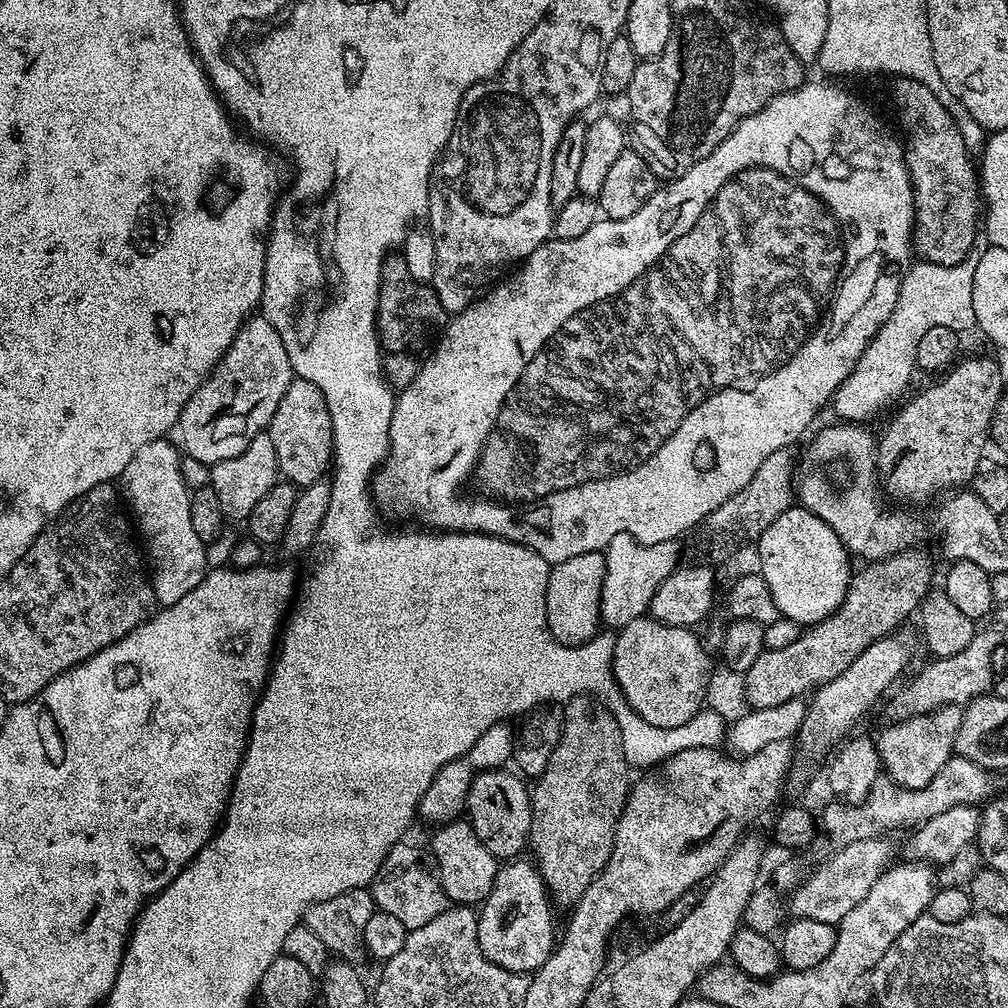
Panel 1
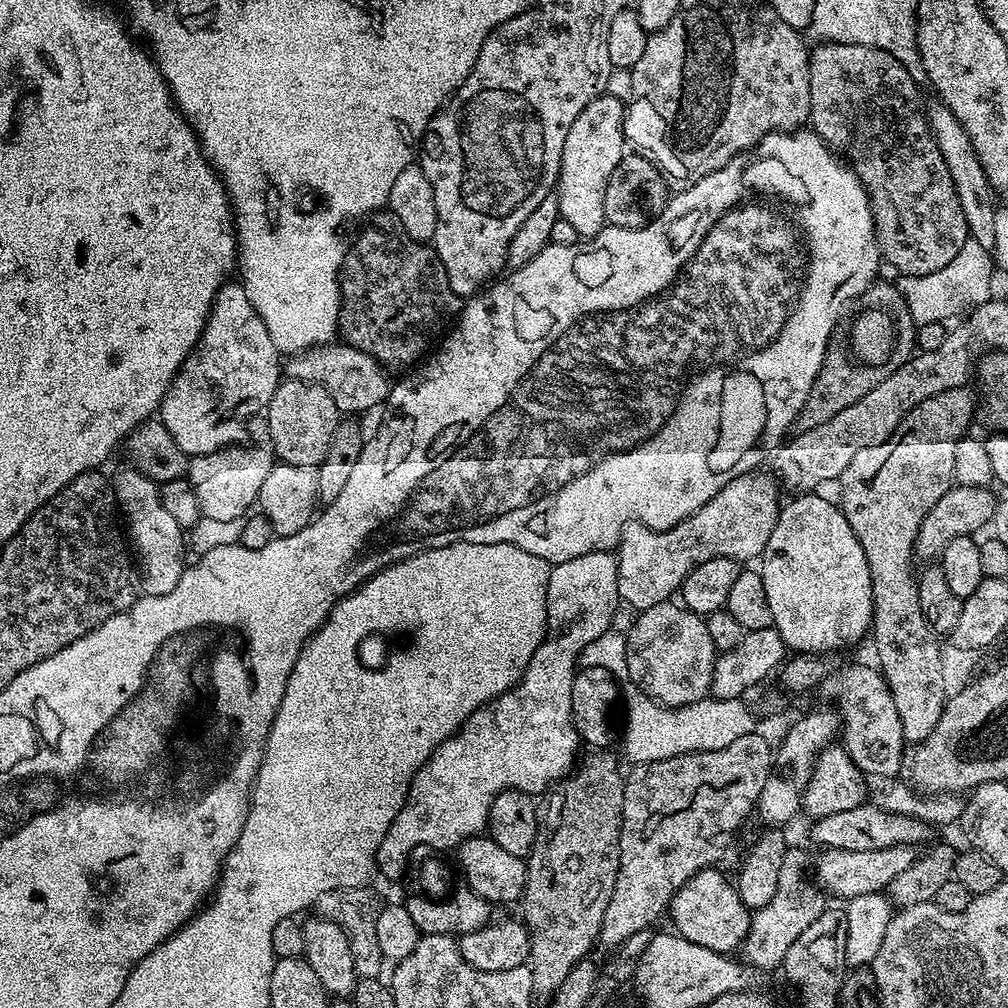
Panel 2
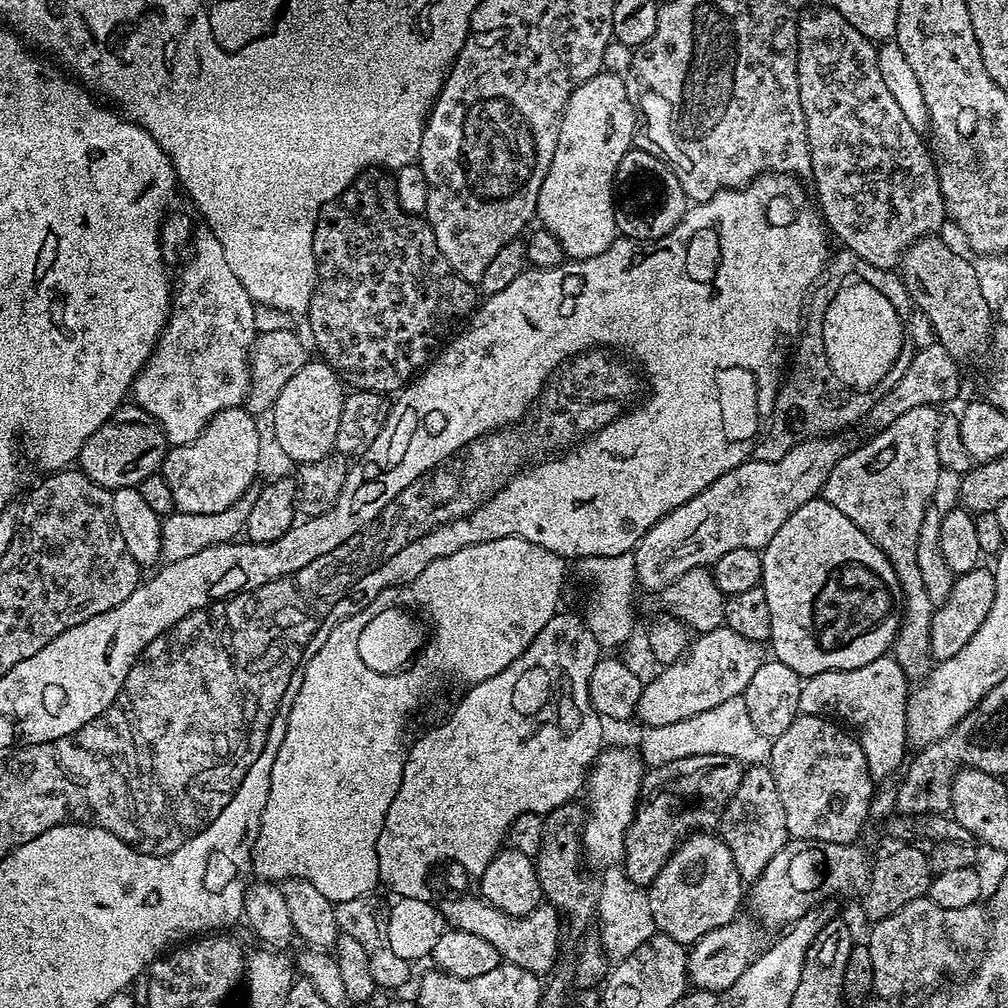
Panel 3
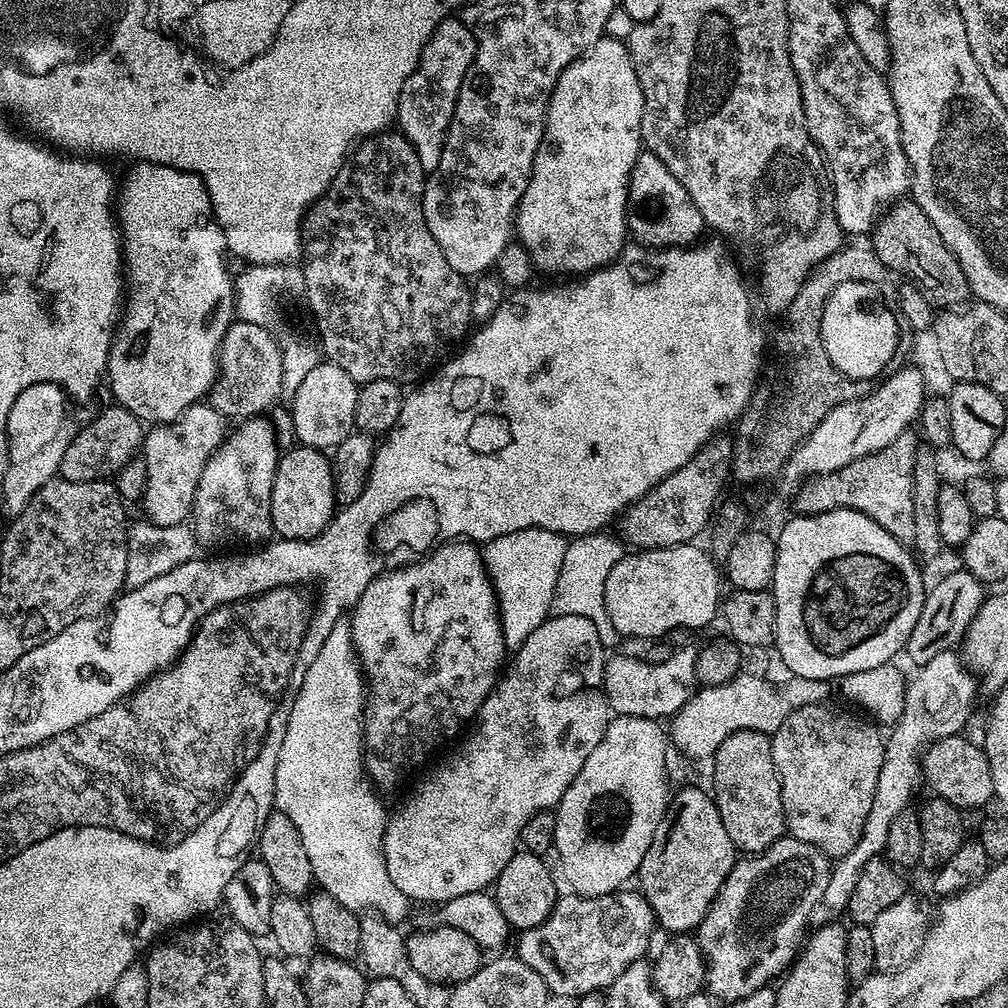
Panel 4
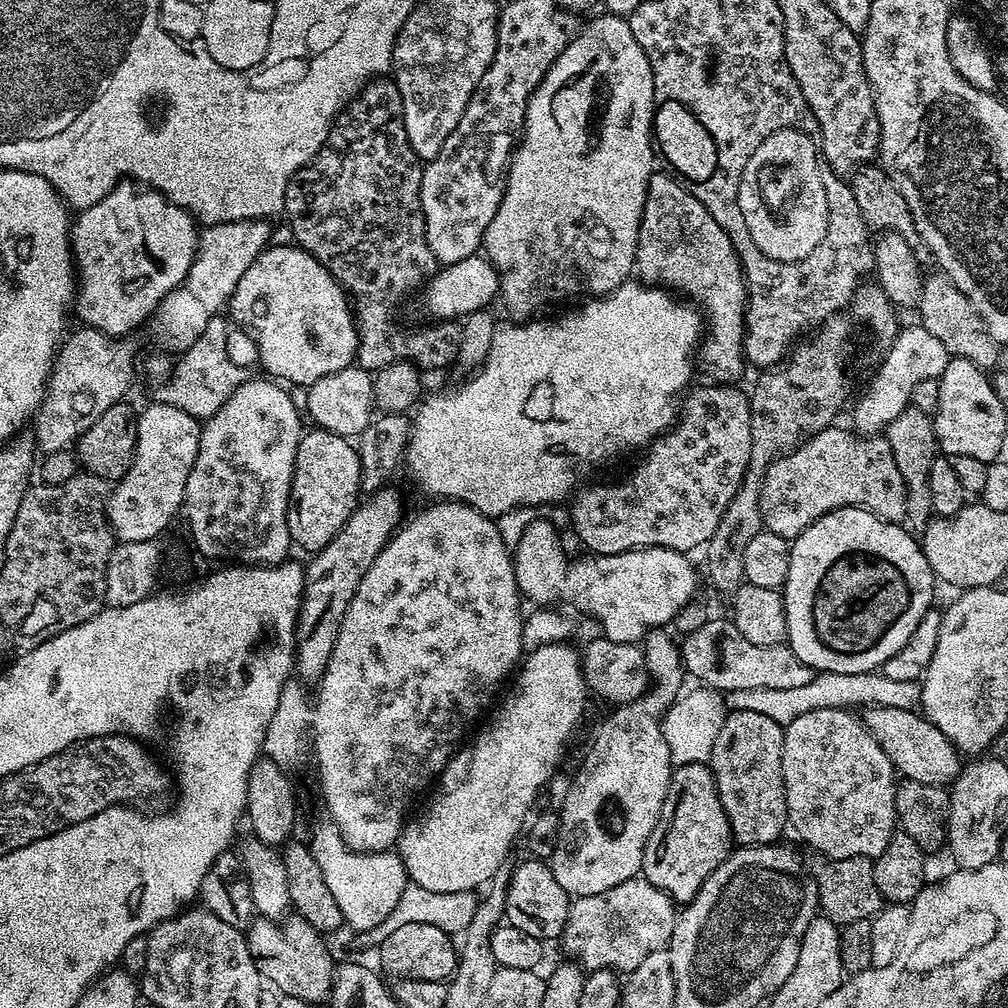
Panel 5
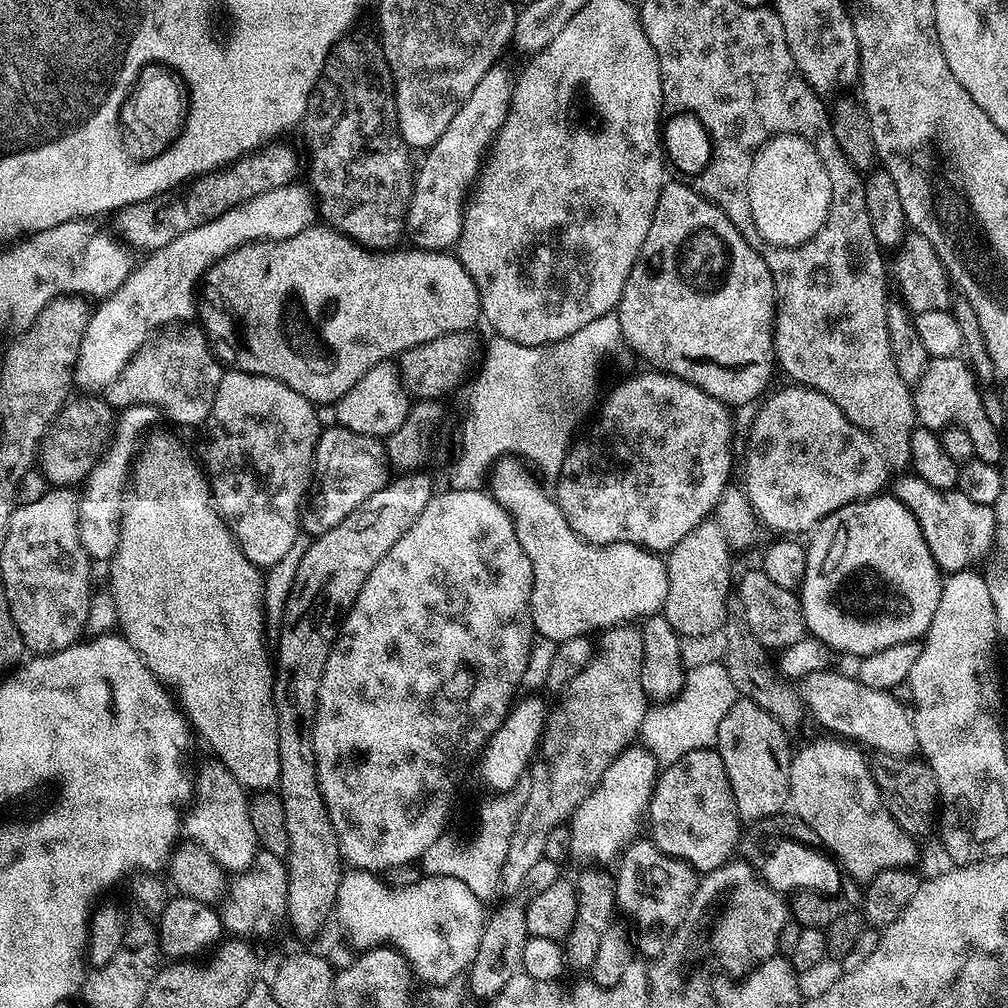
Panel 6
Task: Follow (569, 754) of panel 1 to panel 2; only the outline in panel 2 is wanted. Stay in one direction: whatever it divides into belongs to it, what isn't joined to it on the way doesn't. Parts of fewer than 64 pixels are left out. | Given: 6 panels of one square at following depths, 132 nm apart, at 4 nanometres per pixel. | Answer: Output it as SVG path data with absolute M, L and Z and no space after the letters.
M592 750L572 771L554 787L543 793L538 804L540 825L532 851L526 857L526 886L522 897L523 923L528 929L527 963L532 969L532 995L537 1001L547 1002L555 996L558 986L566 982L570 970L585 959L584 955L596 946L600 923L606 914L610 894L620 869L620 827L624 805L625 777L616 769L616 760L608 750Z

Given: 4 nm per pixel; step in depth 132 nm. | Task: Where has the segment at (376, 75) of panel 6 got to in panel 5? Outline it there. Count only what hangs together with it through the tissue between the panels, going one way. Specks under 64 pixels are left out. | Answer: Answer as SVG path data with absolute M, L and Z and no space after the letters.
M377 78L369 80L359 94L341 108L316 156L290 177L284 191L283 215L288 216L291 239L324 266L350 297L360 339L355 363L370 374L391 364L414 364L420 370L456 364L459 323L436 322L431 325L433 328L400 328L396 321L396 307L415 288L416 291L423 289L438 271L424 233L420 201L423 173L422 161L411 148L403 125L403 102L398 86L392 78Z

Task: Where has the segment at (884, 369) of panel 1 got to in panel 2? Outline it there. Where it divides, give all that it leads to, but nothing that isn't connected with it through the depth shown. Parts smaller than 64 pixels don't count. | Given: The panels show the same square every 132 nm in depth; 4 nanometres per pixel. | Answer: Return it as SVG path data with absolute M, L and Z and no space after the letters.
M969 237L962 244L958 255L940 270L933 274L920 276L903 276L897 281L897 287L917 325L926 322L946 322L948 318L959 317L972 308L984 304L990 297L990 280L994 272L994 258L987 245Z

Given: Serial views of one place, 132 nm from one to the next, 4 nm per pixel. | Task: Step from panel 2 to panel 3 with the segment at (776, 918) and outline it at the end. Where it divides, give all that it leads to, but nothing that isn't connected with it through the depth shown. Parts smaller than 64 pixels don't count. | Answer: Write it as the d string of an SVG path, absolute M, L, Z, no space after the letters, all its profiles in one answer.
M740 914L726 926L718 926L718 930L710 930L701 940L687 949L688 982L693 989L706 992L721 992L742 974L746 974L746 966L753 964L766 947L765 929L751 915Z

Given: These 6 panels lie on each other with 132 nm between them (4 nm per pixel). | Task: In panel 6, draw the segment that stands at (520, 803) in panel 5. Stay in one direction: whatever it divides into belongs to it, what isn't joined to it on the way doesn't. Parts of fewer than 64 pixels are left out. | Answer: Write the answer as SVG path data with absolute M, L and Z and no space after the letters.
M528 694L528 697L517 699L508 709L508 716L498 726L498 730L488 739L488 744L481 752L478 761L480 776L484 784L496 794L508 794L516 783L525 779L526 773L540 746L540 737L544 734L544 724L548 721L549 705L539 700L539 695Z

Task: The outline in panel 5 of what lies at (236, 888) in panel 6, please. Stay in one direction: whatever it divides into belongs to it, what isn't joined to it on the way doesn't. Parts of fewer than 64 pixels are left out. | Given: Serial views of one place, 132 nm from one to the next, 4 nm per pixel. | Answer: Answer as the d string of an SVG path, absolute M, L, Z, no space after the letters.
M289 915L283 923L267 918L253 919L246 929L248 949L261 977L277 993L305 1000L311 1006L323 1005L332 992L334 963L325 937L301 916Z

